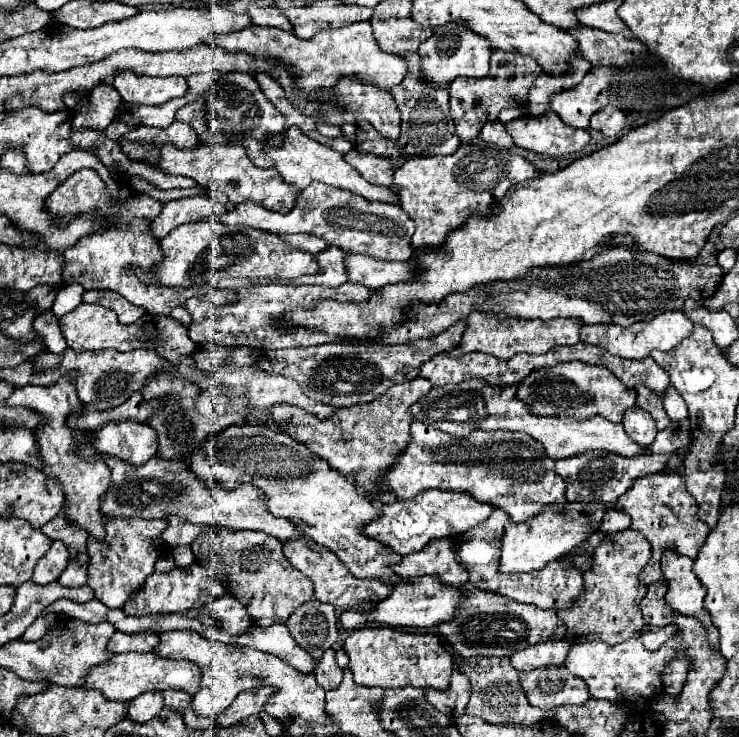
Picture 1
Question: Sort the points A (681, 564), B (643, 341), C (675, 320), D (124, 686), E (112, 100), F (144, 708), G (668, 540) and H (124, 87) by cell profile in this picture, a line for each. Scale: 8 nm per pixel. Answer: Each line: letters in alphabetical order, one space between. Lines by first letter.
A
B C
D
E
F
G
H

